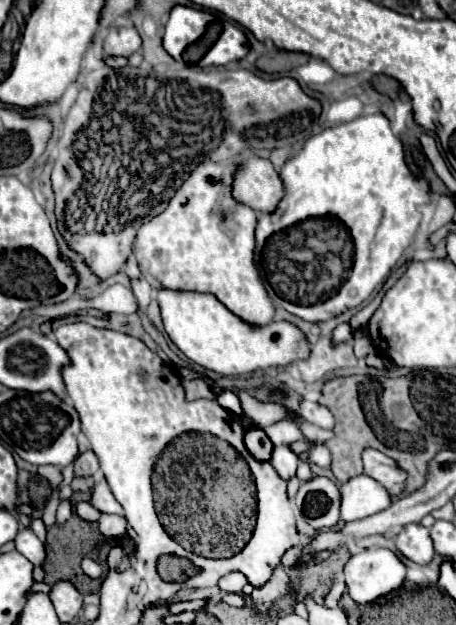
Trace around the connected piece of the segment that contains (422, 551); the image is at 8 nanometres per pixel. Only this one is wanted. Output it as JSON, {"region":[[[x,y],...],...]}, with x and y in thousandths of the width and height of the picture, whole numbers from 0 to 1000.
{"region":[[[919,837],[888,840],[888,846],[866,859],[866,872],[893,894],[923,904],[936,904],[954,888],[945,850]]]}

